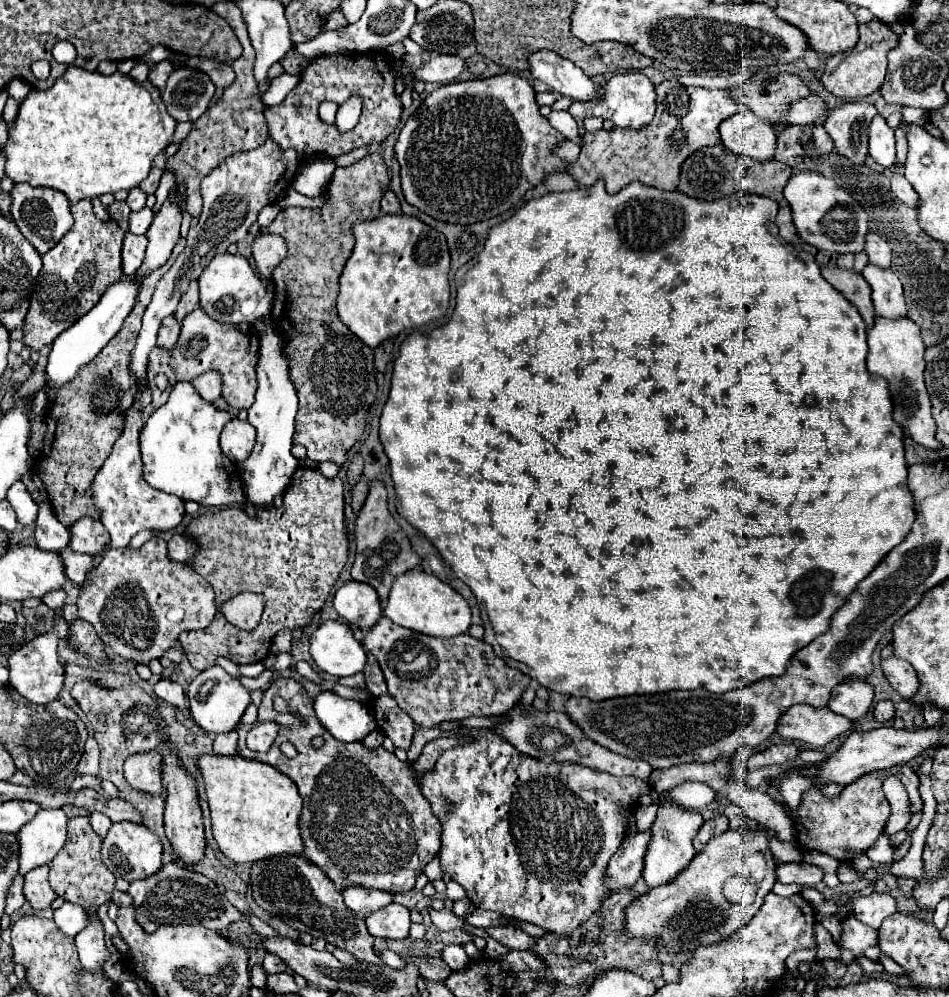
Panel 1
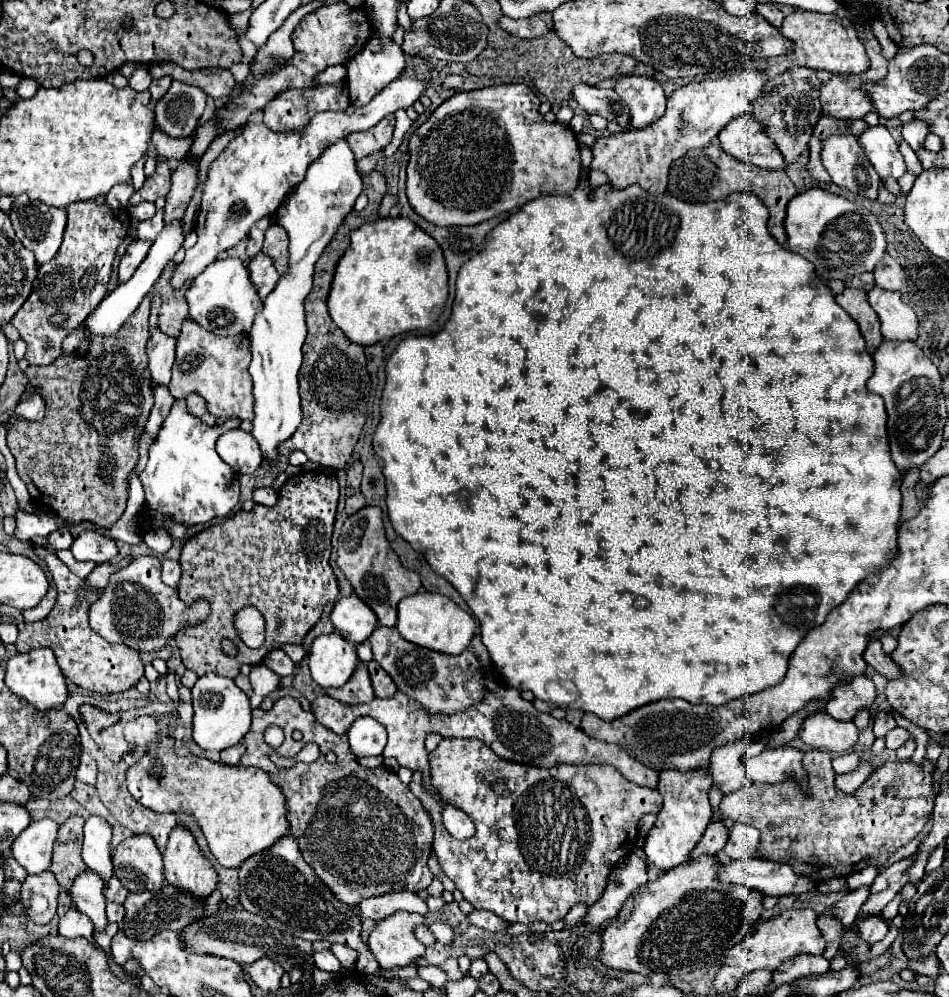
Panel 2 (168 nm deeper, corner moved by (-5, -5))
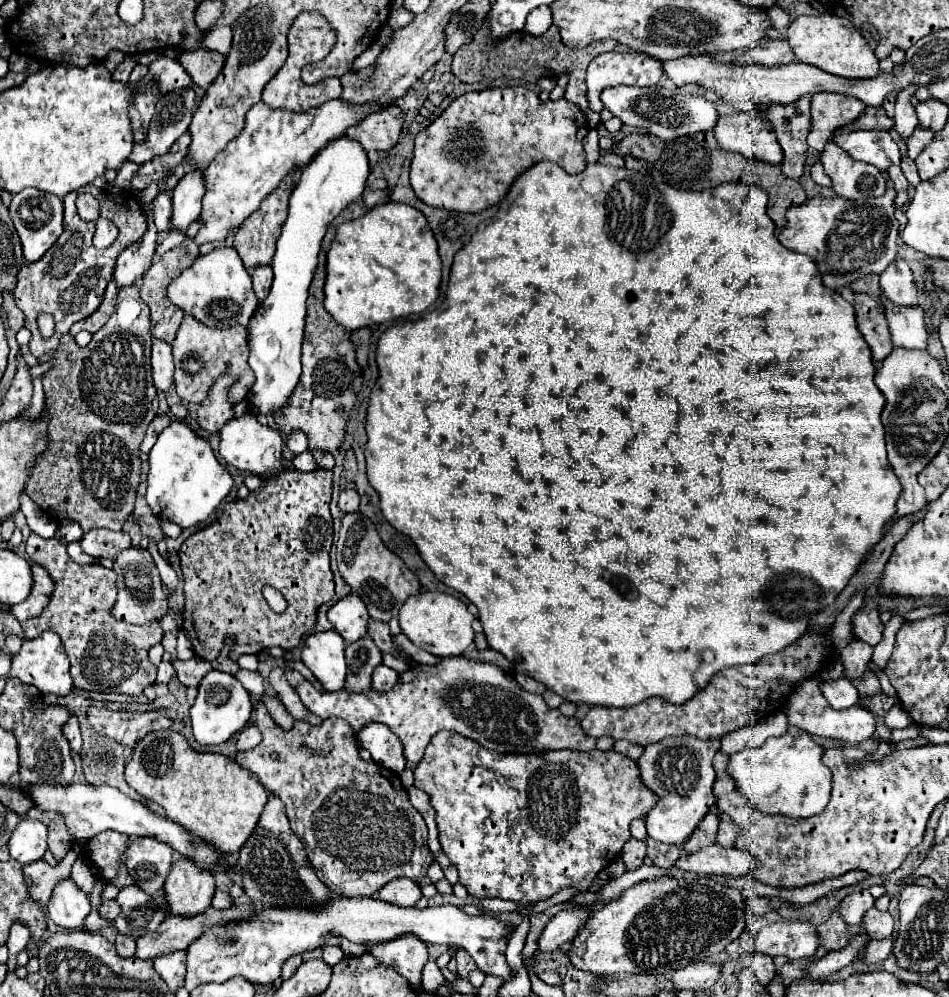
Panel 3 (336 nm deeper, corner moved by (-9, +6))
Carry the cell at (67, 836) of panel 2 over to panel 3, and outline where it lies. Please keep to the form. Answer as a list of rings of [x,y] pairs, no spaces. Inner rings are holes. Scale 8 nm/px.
[[[61,815],[51,821],[47,843],[49,843],[49,851],[55,855],[57,861],[61,861],[67,855],[67,851],[73,847],[73,839],[71,839],[71,835],[67,831],[67,825],[63,823]]]

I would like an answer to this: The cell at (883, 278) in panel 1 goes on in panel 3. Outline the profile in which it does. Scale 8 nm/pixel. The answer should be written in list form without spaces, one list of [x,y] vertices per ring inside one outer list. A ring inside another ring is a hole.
[[[881,297],[885,315],[889,321],[889,331],[895,347],[925,349],[927,329],[921,321],[921,307],[895,307],[887,297]]]

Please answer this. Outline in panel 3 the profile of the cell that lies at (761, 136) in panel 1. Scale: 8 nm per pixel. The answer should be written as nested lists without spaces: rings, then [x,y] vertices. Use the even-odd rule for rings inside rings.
[[[725,103],[717,107],[719,123],[715,125],[717,143],[727,149],[741,153],[749,159],[765,163],[781,163],[783,151],[777,143],[775,131],[757,113],[735,111]]]

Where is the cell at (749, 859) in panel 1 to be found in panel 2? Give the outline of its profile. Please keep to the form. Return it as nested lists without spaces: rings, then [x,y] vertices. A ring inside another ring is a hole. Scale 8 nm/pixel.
[[[717,858],[685,862],[635,890],[619,914],[603,926],[599,962],[611,970],[643,976],[663,972],[675,978],[713,964],[713,956],[719,958],[745,940],[763,912],[763,898],[755,890],[715,882],[717,864]]]

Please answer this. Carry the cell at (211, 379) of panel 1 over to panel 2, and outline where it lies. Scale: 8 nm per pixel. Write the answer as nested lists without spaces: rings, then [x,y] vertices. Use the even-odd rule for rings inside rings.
[[[189,394],[189,396],[187,396],[187,410],[189,410],[193,416],[201,418],[201,416],[207,412],[205,400],[203,400],[199,394]]]

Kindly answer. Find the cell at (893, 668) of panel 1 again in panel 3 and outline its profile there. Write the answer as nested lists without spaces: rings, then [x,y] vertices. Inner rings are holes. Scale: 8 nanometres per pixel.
[[[867,601],[859,613],[855,613],[853,617],[853,629],[855,629],[855,635],[869,643],[869,645],[877,645],[879,639],[883,639],[883,623],[879,619],[879,607],[877,607],[877,601]]]

